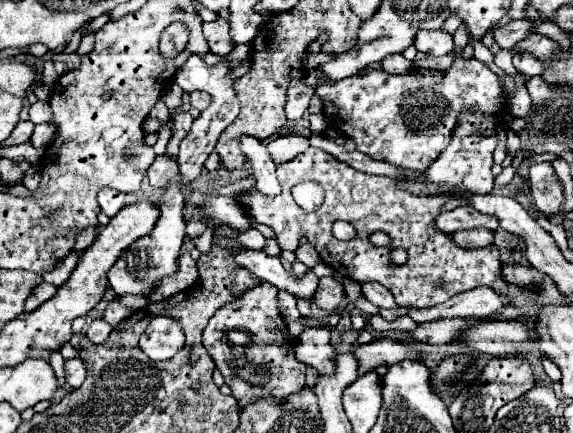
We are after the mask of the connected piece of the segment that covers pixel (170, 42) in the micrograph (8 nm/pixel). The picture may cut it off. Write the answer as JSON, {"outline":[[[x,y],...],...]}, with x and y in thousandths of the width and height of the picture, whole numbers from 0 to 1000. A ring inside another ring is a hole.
{"outline":[[[304,51],[293,58],[279,85],[279,122],[290,132],[304,132],[307,122],[316,122],[330,90],[330,74],[319,53]]]}

